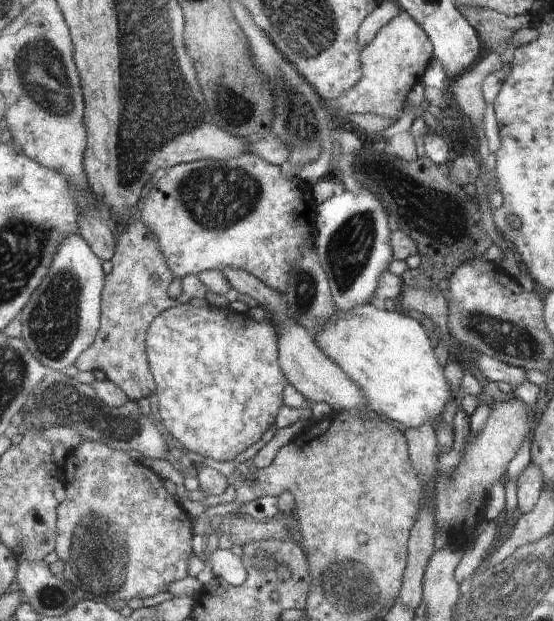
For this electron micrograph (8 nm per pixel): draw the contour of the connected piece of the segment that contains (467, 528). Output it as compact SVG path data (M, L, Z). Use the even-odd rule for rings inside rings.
M512 398L510 401L494 400L489 405L490 413L484 425L476 433L465 437L462 457L455 467L454 477L444 479L443 475L438 474L434 485L434 515L438 521L436 525L438 529L446 529L451 538L448 546L462 550L462 555L473 545L477 526L485 518L492 483L505 475L506 465L514 459L528 431L525 403L519 398Z

